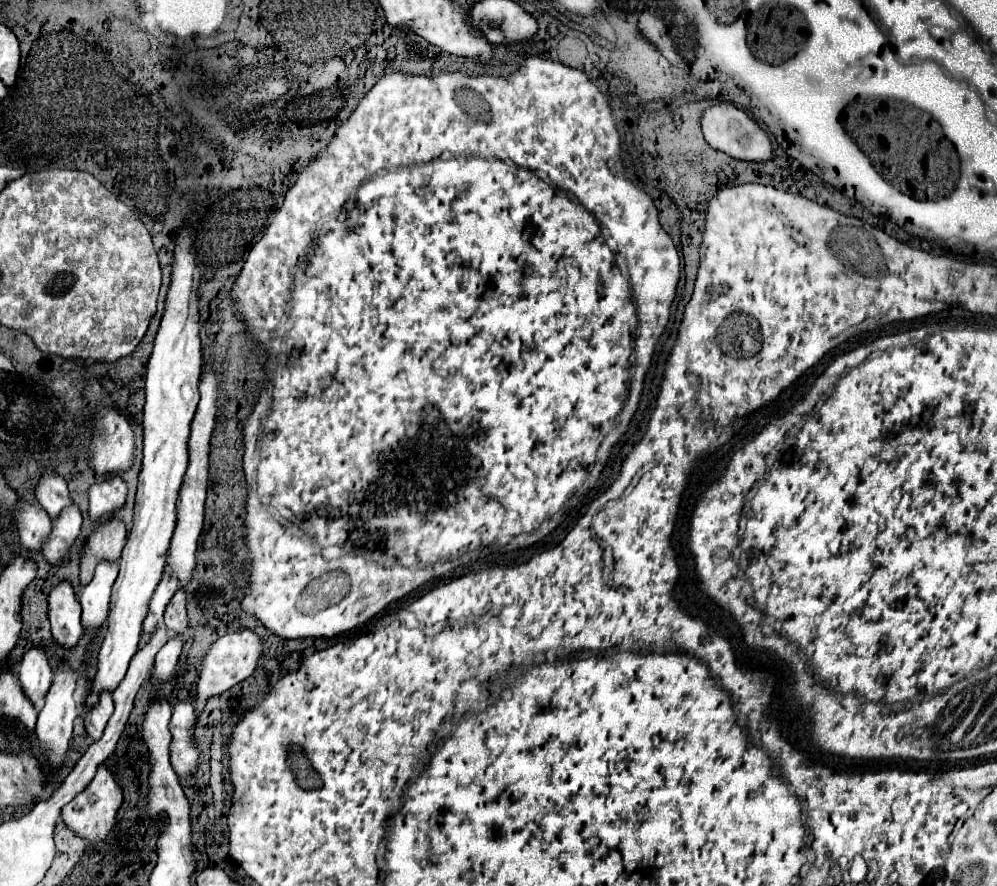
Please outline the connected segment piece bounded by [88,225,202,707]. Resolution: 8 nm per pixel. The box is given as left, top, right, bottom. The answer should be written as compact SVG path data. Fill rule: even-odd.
M182 227L176 237L172 283L168 289L166 311L154 341L154 351L148 363L146 377L146 405L144 405L144 457L138 475L138 493L134 505L134 525L120 557L120 573L112 587L112 601L108 613L108 631L98 653L98 673L92 683L88 707L98 701L100 691L114 691L124 679L134 653L142 621L148 613L148 601L162 577L166 565L166 551L176 527L176 501L182 477L188 467L188 439L190 423L198 405L198 381L202 373L200 353L200 323L198 323L198 283L200 273L190 251L190 227Z

